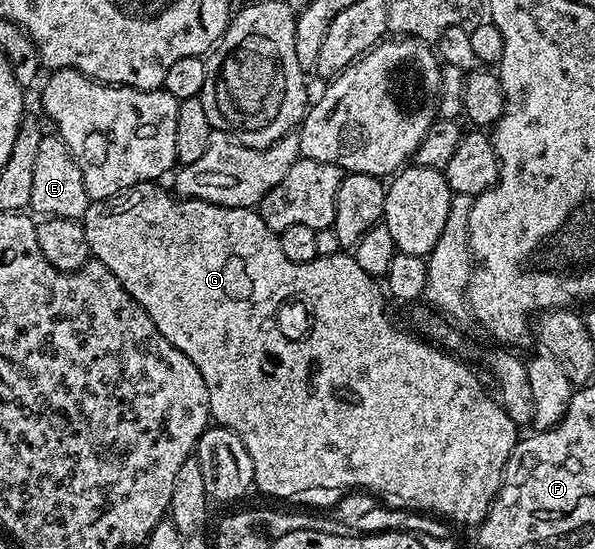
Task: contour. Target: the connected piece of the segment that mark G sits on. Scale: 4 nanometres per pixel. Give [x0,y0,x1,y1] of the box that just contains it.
[80,182,520,528]

